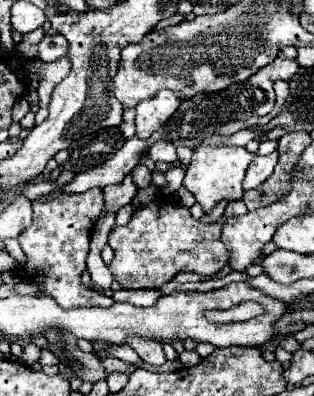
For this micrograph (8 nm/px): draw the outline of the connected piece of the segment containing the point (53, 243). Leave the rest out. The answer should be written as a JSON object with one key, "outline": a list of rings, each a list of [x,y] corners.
{"outline":[[[91,189],[79,195],[59,195],[47,201],[33,201],[35,221],[27,227],[18,241],[23,253],[27,255],[27,263],[19,265],[21,271],[43,271],[29,281],[37,283],[45,295],[51,295],[63,309],[71,307],[87,307],[87,305],[111,305],[113,299],[103,293],[91,291],[83,285],[81,275],[87,269],[85,259],[89,253],[89,239],[95,227],[95,221],[103,211],[103,191]]]}

